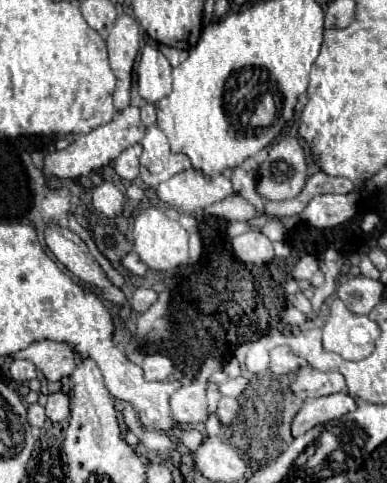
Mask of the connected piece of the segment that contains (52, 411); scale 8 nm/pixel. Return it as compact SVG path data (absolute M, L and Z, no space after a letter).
M55 392L55 394L49 394L49 400L45 404L45 414L51 422L61 422L69 416L69 396L65 396L63 392Z

